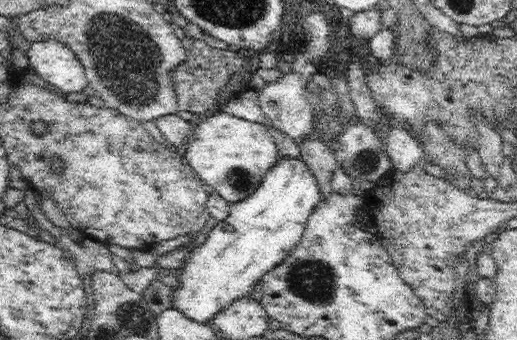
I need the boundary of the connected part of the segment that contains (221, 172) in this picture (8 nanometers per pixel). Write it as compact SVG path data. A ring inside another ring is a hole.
M221 110L196 118L193 140L183 149L191 169L230 203L245 200L277 168L280 159L277 138L265 123L249 122Z

